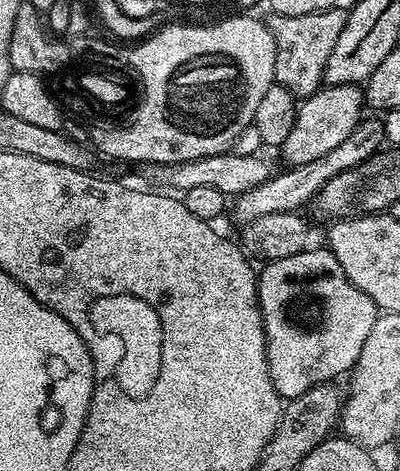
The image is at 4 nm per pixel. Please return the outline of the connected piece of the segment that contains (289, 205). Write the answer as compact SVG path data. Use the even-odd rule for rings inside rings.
M362 119L353 133L344 142L339 143L334 150L330 150L330 154L322 154L322 158L314 158L314 162L306 162L306 166L285 167L271 179L262 182L262 186L254 186L254 190L235 197L234 208L236 204L236 216L240 219L239 223L246 225L254 222L256 218L265 217L266 214L296 212L303 209L303 204L308 203L309 205L317 193L322 190L322 186L326 186L326 182L330 182L330 178L366 163L369 158L381 151L384 143L383 123L379 119Z

